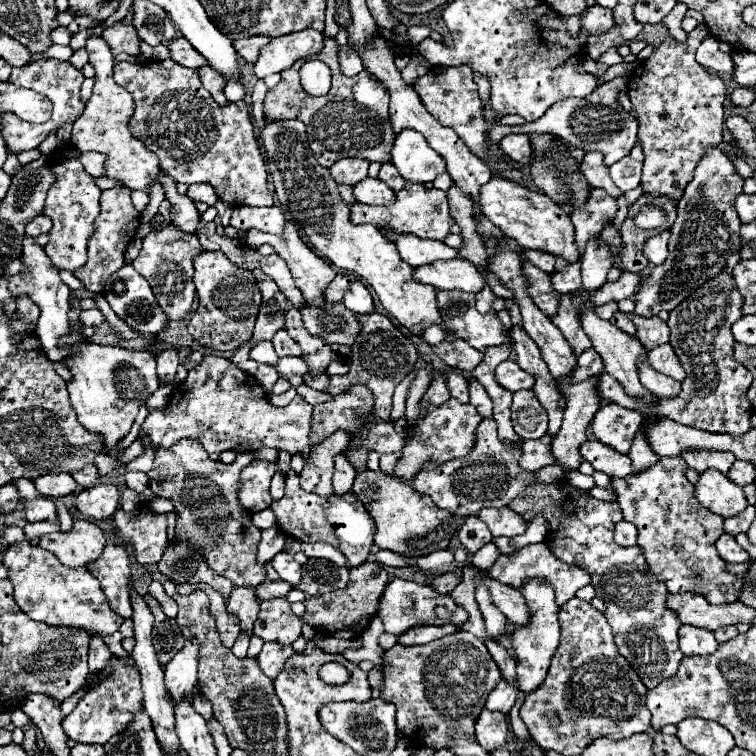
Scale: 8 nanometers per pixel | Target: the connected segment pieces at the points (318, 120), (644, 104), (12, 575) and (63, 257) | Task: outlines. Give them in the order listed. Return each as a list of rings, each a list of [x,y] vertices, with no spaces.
[[[324,38],[322,50],[316,54],[318,60],[330,64],[332,70],[332,88],[326,96],[310,96],[302,84],[298,70],[304,60],[294,62],[290,68],[282,72],[280,84],[268,90],[264,114],[272,120],[298,118],[306,124],[308,144],[314,152],[314,158],[320,166],[332,166],[340,158],[364,158],[376,162],[390,162],[390,144],[394,138],[390,120],[388,120],[388,92],[386,86],[368,70],[362,70],[354,78],[342,76],[338,72],[336,58],[336,38]]]
[[[698,24],[696,30],[688,34],[686,42],[664,42],[656,46],[656,52],[640,62],[628,76],[628,96],[630,102],[638,114],[640,130],[638,130],[638,142],[644,150],[644,176],[642,176],[642,188],[644,192],[650,192],[652,196],[668,194],[674,200],[680,200],[686,184],[694,176],[694,168],[698,160],[702,158],[702,152],[710,144],[722,142],[722,126],[724,126],[724,100],[726,100],[726,86],[724,80],[718,74],[710,74],[704,70],[694,54],[696,48],[704,38],[708,38],[708,30],[704,24]]]
[[[28,540],[10,544],[4,552],[2,564],[8,568],[8,580],[14,584],[14,600],[32,620],[50,626],[72,626],[90,634],[110,636],[118,632],[124,618],[118,616],[100,586],[100,582],[86,568],[68,568],[52,552],[32,546]]]
[[[54,160],[54,172],[56,182],[50,186],[44,214],[52,220],[52,230],[48,232],[48,244],[44,246],[46,256],[50,258],[52,266],[58,270],[70,270],[78,272],[82,264],[86,264],[86,250],[88,250],[88,238],[94,234],[94,222],[100,214],[100,188],[94,184],[94,178],[84,172],[80,162],[56,162]]]

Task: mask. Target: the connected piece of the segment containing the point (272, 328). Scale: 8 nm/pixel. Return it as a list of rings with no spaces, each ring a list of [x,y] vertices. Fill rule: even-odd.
[[[258,268],[254,270],[254,276],[260,284],[260,292],[262,292],[262,308],[260,314],[256,318],[256,326],[254,326],[254,342],[262,342],[262,340],[272,340],[274,332],[278,332],[280,328],[284,328],[284,314],[286,314],[286,306],[288,300],[286,296],[280,292],[280,288]]]

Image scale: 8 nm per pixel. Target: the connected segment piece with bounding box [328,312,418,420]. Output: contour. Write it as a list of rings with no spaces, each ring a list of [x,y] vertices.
[[[358,314],[360,320],[360,334],[356,336],[352,344],[352,364],[350,372],[344,376],[332,376],[330,380],[330,394],[342,394],[348,392],[356,384],[364,384],[374,394],[374,402],[378,408],[378,420],[386,420],[392,410],[392,394],[394,388],[402,382],[402,378],[414,368],[418,360],[418,350],[414,342],[400,332],[398,326],[392,324],[392,320],[384,314]]]

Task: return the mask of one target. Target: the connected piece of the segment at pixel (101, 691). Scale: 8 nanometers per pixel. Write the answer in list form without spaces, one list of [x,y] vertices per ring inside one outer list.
[[[112,656],[110,662],[102,668],[102,672],[90,674],[86,682],[86,692],[78,700],[72,714],[62,720],[62,728],[68,738],[74,742],[86,744],[106,744],[112,736],[124,732],[134,716],[142,712],[142,686],[140,686],[140,672],[132,660]]]

